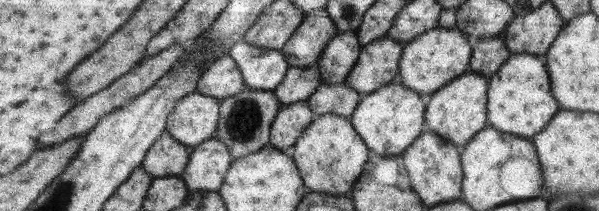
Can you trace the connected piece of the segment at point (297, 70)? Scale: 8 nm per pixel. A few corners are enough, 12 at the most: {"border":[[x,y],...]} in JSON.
{"border":[[288,67],[273,89],[281,107],[304,101],[321,85],[315,67]]}

